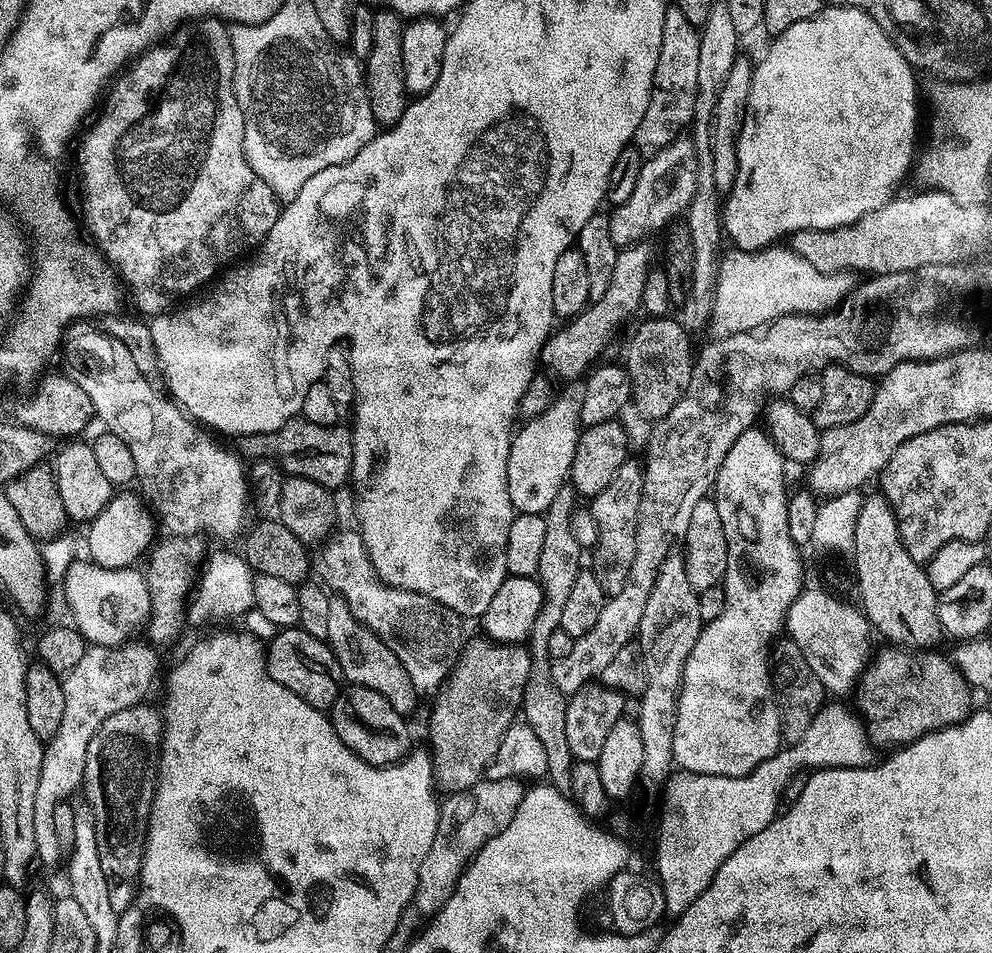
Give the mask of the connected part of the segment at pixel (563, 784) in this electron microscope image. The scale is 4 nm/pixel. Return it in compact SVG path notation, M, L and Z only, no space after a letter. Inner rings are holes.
M564 486L558 490L558 494L555 495L549 508L542 513L546 522L546 535L544 545L542 545L542 554L538 558L538 570L535 574L535 579L539 580L542 590L542 608L538 610L538 618L534 618L534 630L530 630L526 641L530 654L530 678L526 682L522 705L523 723L528 724L530 730L534 730L534 735L542 741L548 767L547 779L553 788L565 794L570 793L570 770L574 763L570 754L570 746L566 742L568 696L562 690L558 690L552 677L553 658L548 651L550 650L550 638L554 635L554 630L560 628L566 602L574 582L582 570L582 564L580 564L582 550L570 530L570 514L577 506L576 489Z

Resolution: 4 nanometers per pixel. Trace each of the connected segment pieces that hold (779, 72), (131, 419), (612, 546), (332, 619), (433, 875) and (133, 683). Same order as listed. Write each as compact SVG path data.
M839 6L825 7L823 12L816 15L815 18L806 18L806 22L797 22L795 26L790 26L790 30L786 30L780 36L775 37L771 41L772 45L768 48L768 53L761 58L752 69L752 85L750 86L750 98L748 99L748 111L744 113L744 125L740 131L739 138L736 139L736 157L738 158L738 174L736 181L732 187L732 191L727 193L726 199L722 204L722 223L726 229L727 235L732 235L732 240L737 249L741 252L758 252L769 246L775 245L783 238L791 237L793 232L798 230L830 230L831 228L841 228L847 224L852 224L858 218L862 218L866 214L870 214L870 210L878 210L878 206L886 206L888 200L893 199L897 195L896 187L904 180L904 175L911 173L914 168L914 157L918 152L918 144L916 148L916 79L917 73L906 62L906 58L898 50L898 46L894 46L894 42L882 30L882 26L878 26L878 22L874 22L874 18L870 14L866 14L857 8L842 8Z
M85 318L83 320L74 320L64 330L62 337L62 353L64 352L64 364L66 367L66 374L74 382L78 382L78 386L82 386L82 390L86 390L86 395L90 397L92 403L92 410L97 421L101 420L122 443L128 447L128 456L132 459L132 468L136 471L136 480L140 483L139 491L145 501L150 505L153 513L158 517L159 523L165 524L169 528L171 535L176 538L192 538L195 532L209 532L212 536L236 536L241 535L244 524L244 507L250 504L250 485L246 475L246 464L243 459L235 451L230 452L226 448L215 444L208 436L203 436L199 432L201 429L186 415L183 408L176 403L175 400L169 398L167 395L160 396L160 392L156 389L157 385L151 380L147 380L142 374L142 370L138 370L138 365L134 363L134 358L130 354L130 350L126 350L126 346L122 346L122 342L118 342L118 338L114 338L103 327L100 328L99 323L93 322L91 319Z
M629 458L622 466L618 466L618 474L610 478L610 486L606 486L602 494L591 497L590 500L594 522L598 522L598 542L590 552L590 571L598 578L605 597L622 591L622 586L626 586L626 578L630 574L630 566L634 563L638 506L644 481L644 469L637 461L635 464L634 460Z
M330 599L330 615L326 617L326 642L338 658L338 666L342 666L342 674L349 685L357 684L378 690L378 694L390 702L399 716L411 717L411 712L416 708L418 693L414 682L410 682L410 674L406 674L406 666L398 662L394 650L390 650L386 642L379 640L365 624L354 618L354 614L350 614L342 599Z
M481 778L474 786L461 792L451 793L445 799L448 801L440 804L434 846L430 846L430 854L422 858L422 870L418 874L414 912L416 908L418 915L431 918L446 906L465 868L482 850L482 846L486 846L486 842L490 842L490 838L498 835L510 822L510 818L514 818L525 791L526 784L523 779Z
M125 642L117 648L102 648L90 646L86 654L63 677L64 693L66 702L62 709L62 722L58 730L47 740L44 746L44 757L42 758L42 774L38 774L38 794L34 794L34 846L39 863L46 867L55 866L62 853L59 848L56 827L53 825L53 813L59 803L71 801L75 792L81 791L84 783L84 771L86 770L86 750L90 750L90 738L98 734L98 726L110 718L110 714L118 714L118 710L126 710L130 706L141 703L144 696L152 688L156 680L156 671L160 668L160 656L148 644L132 644Z

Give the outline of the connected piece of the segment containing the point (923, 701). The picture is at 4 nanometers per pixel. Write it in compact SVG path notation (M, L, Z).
M884 646L884 649L879 649L879 652L872 658L870 665L867 667L864 675L858 682L858 693L860 692L860 708L863 719L866 721L866 727L875 743L880 744L896 744L892 746L903 746L912 743L913 740L922 738L926 734L935 732L938 728L949 728L955 724L961 724L964 719L971 716L974 711L974 705L972 705L972 695L974 695L974 689L968 680L960 672L959 666L957 666L955 659L943 656L942 653L936 652L940 650L901 650L896 646Z

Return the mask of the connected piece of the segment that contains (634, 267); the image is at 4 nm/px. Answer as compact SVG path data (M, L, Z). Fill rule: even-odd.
M641 242L621 247L616 253L614 274L610 274L610 286L600 300L589 303L583 312L571 317L564 329L548 337L544 349L540 352L539 363L548 368L553 368L561 381L573 380L583 377L595 363L594 358L603 350L608 338L615 332L616 327L627 316L641 311L640 299L642 286L645 285L650 267L653 265L651 243Z

